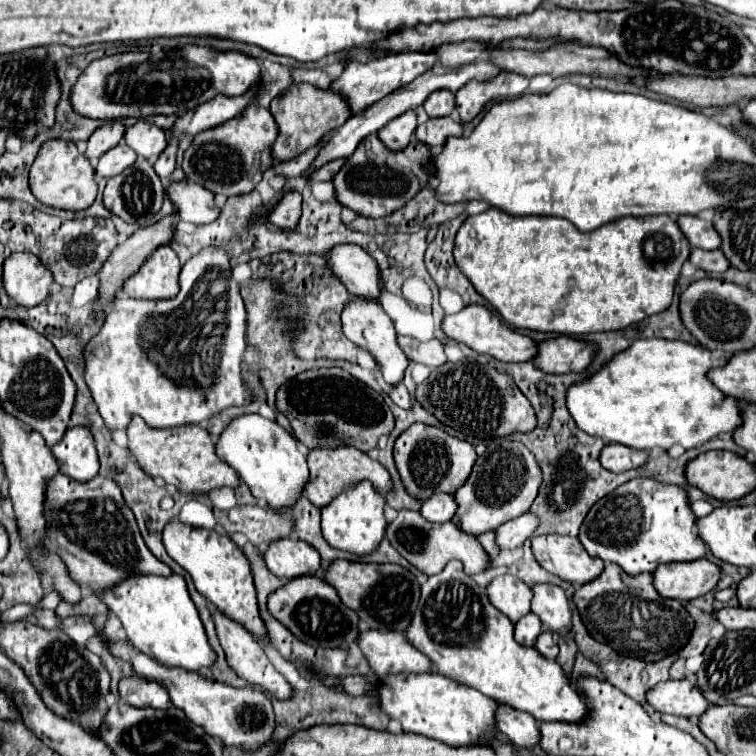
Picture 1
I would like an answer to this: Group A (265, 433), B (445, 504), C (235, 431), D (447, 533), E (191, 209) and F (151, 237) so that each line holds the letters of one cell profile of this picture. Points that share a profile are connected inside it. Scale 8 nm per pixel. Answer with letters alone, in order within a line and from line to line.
A C
B
D
E
F

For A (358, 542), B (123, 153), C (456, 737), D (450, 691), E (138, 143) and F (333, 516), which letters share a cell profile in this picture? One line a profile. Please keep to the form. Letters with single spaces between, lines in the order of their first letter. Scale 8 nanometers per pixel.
A F
B
C D
E

